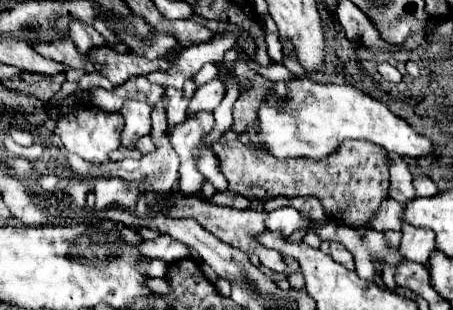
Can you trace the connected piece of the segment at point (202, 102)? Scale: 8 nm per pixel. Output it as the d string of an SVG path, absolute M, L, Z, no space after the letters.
M214 78L212 82L208 82L208 84L204 84L204 86L198 88L198 92L194 94L194 98L192 98L192 102L190 102L186 114L192 116L192 114L202 112L202 110L214 112L216 106L222 102L224 94L226 94L224 84L222 84L218 78Z

